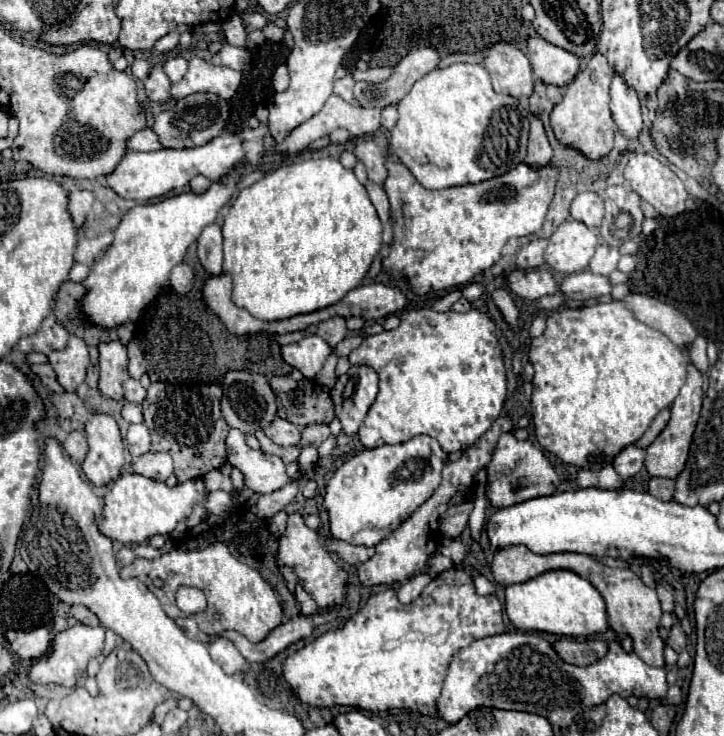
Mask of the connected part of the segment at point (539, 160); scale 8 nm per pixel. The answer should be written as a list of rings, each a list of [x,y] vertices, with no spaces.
[[[531,115],[531,133],[529,133],[529,147],[527,147],[527,159],[525,159],[525,163],[529,167],[541,169],[541,167],[549,165],[551,155],[553,155],[553,149],[551,149],[549,141],[547,141],[543,123],[539,121],[539,117]]]

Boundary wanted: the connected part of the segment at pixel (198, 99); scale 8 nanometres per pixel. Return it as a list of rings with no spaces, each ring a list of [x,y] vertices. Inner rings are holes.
[[[199,93],[199,95],[189,95],[187,99],[179,99],[171,109],[161,111],[155,117],[151,129],[157,133],[165,149],[191,149],[205,145],[213,137],[217,137],[223,131],[227,117],[229,117],[229,103],[225,99],[219,99],[217,95]]]

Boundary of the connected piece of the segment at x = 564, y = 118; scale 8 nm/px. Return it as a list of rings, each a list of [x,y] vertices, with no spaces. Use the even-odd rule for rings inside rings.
[[[595,53],[585,65],[585,69],[567,87],[561,103],[555,105],[551,111],[551,127],[557,141],[561,141],[565,147],[571,147],[583,153],[587,159],[593,159],[593,161],[605,157],[613,147],[615,123],[609,111],[611,79],[613,79],[613,69],[609,67],[607,59],[601,53]]]

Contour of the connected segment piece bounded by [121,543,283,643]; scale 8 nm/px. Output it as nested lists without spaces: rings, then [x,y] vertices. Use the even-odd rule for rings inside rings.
[[[213,543],[201,551],[177,551],[177,549],[173,549],[173,551],[161,555],[153,561],[135,559],[131,565],[125,565],[121,569],[121,577],[123,579],[135,577],[141,583],[145,583],[153,591],[153,595],[159,599],[167,617],[171,617],[171,619],[185,617],[185,613],[179,611],[179,607],[175,603],[177,589],[183,585],[201,589],[207,595],[209,605],[203,613],[193,615],[193,619],[197,621],[199,629],[205,631],[207,635],[217,635],[225,629],[235,629],[237,633],[245,635],[249,641],[257,643],[259,639],[263,639],[263,635],[267,635],[267,631],[271,631],[271,627],[277,627],[281,623],[281,617],[283,617],[281,605],[279,605],[271,585],[265,583],[255,569],[237,561],[223,543]],[[155,577],[165,581],[165,585],[161,589],[153,587]],[[217,611],[221,613],[219,621],[213,619],[213,615]]]

